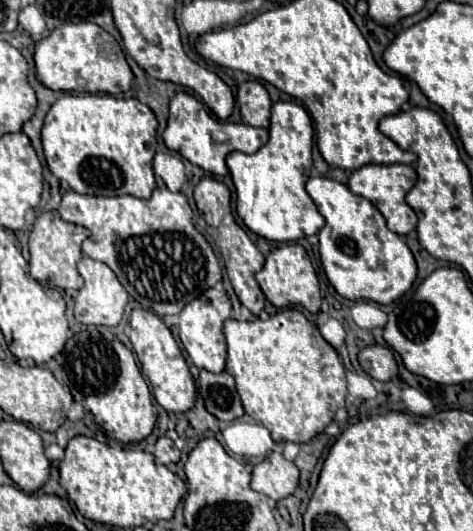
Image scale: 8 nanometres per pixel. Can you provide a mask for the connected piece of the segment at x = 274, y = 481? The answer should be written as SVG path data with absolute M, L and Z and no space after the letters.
M271 453L253 469L251 489L271 497L273 501L289 497L299 483L299 469L281 453Z

